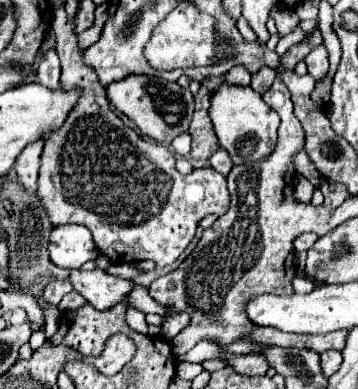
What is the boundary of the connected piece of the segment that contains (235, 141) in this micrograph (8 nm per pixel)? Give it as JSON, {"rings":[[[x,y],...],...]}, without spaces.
{"rings":[[[222,85],[212,95],[210,119],[214,123],[214,131],[220,147],[224,147],[234,165],[252,163],[266,159],[278,141],[278,113],[268,109],[262,97],[250,87],[230,87]]]}

